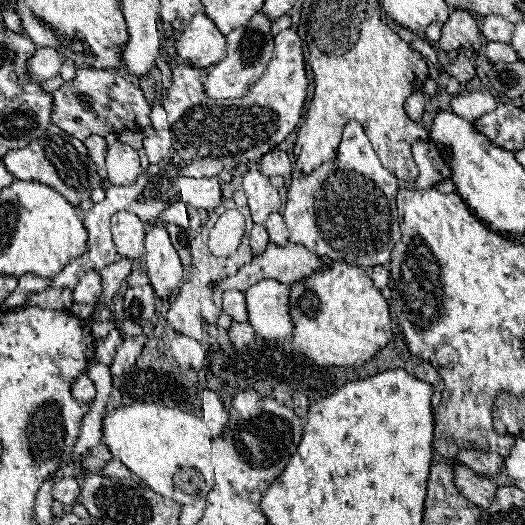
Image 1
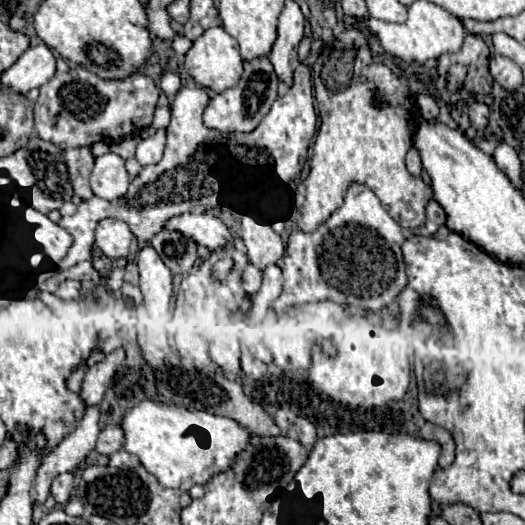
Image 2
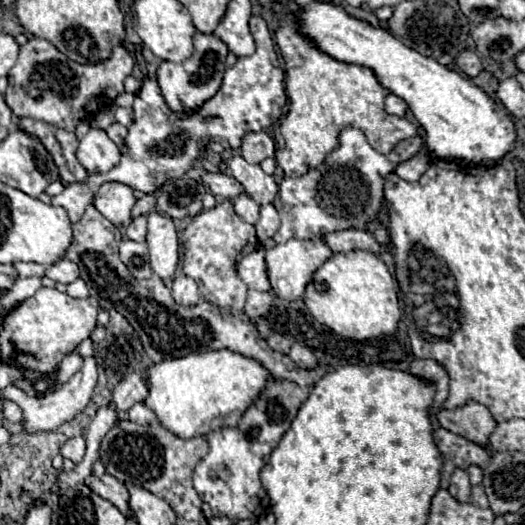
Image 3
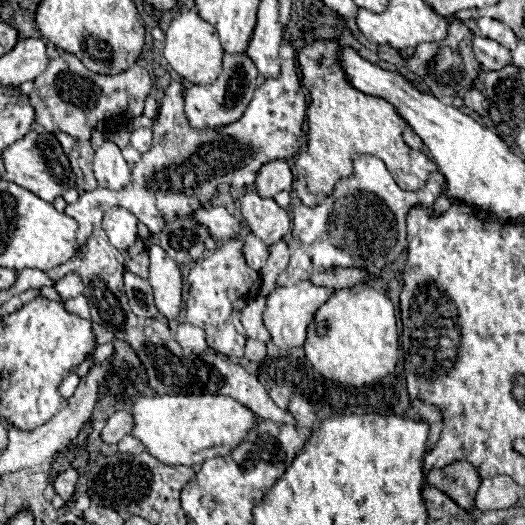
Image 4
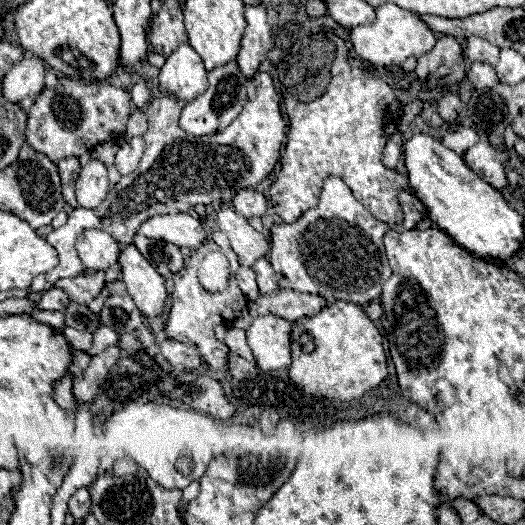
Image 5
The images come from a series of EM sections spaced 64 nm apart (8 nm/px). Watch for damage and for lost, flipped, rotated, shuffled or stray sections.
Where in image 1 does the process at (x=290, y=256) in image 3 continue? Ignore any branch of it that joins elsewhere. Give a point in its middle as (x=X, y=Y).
(x=267, y=302)

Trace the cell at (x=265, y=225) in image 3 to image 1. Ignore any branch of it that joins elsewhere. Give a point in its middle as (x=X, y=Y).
(x=278, y=232)

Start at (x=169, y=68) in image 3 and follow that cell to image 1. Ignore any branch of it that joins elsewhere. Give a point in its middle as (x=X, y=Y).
(x=231, y=78)

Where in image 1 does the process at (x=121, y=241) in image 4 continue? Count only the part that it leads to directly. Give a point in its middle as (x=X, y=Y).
(x=129, y=234)

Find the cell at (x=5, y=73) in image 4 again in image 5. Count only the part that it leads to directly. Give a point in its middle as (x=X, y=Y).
(x=23, y=80)

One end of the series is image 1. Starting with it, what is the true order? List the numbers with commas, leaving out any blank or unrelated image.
1, 5, 2, 4, 3

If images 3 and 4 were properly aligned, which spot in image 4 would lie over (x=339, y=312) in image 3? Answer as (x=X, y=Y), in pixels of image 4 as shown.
(x=339, y=356)

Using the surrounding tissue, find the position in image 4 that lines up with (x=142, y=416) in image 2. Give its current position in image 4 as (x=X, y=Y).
(x=141, y=405)

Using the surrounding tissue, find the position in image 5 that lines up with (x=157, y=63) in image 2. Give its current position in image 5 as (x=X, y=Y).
(x=132, y=76)

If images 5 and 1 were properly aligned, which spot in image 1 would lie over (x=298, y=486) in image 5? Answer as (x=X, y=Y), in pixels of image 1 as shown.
(x=306, y=457)

